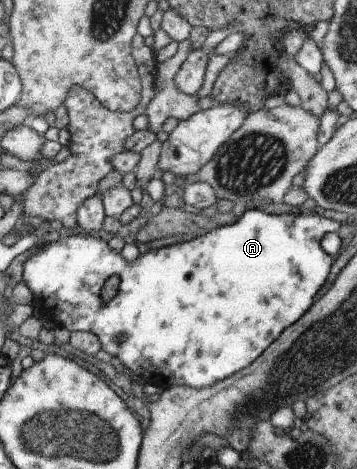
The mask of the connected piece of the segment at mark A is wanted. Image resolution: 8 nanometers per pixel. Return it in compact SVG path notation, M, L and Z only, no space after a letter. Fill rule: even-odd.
M250 209L245 210L243 214L236 220L233 224L227 225L227 226L221 226L217 229L213 229L206 234L196 237L192 240L186 240L186 242L178 243L173 246L168 245L168 247L163 247L159 250L151 250L148 253L145 254L139 254L138 258L134 260L134 262L125 262L121 257L120 253L115 253L106 247L108 243L102 242L102 240L93 238L90 234L81 234L79 231L76 231L74 233L63 233L61 237L54 243L51 243L49 245L44 246L44 249L41 250L38 246L38 250L36 253L28 258L23 266L23 273L22 273L22 281L38 296L38 299L34 301L31 305L32 308L36 304L40 304L40 308L42 308L42 315L39 317L41 318L43 316L52 316L52 320L56 322L56 327L63 326L64 328L68 329L70 332L74 331L82 331L82 332L91 332L96 336L96 338L99 340L101 349L108 352L111 356L116 356L118 360L126 367L128 370L131 370L136 375L140 376L146 384L152 384L154 386L158 386L160 389L167 389L168 387L173 387L176 385L188 385L194 388L200 388L208 386L209 384L212 384L213 382L218 382L219 380L222 380L223 378L229 377L233 372L236 372L237 370L240 370L241 368L247 367L250 362L252 362L267 346L270 346L274 340L276 340L276 337L287 327L290 326L295 320L298 320L300 316L302 316L302 313L312 304L312 298L314 298L314 295L318 290L320 290L320 286L324 284L324 281L326 280L326 276L328 276L328 272L330 272L330 265L333 263L334 257L328 255L322 248L320 247L320 240L322 240L322 236L324 234L328 234L328 232L338 232L338 229L340 227L340 223L328 218L325 218L323 215L321 215L320 211L313 209L308 215L302 215L302 216L293 216L288 214L279 214L279 215L273 215L273 214L267 214L260 210ZM110 276L116 276L118 278L118 286L116 286L116 291L114 296L110 298L107 302L104 302L102 298L100 297L100 292L102 292L102 286L104 286L104 282L110 278Z

